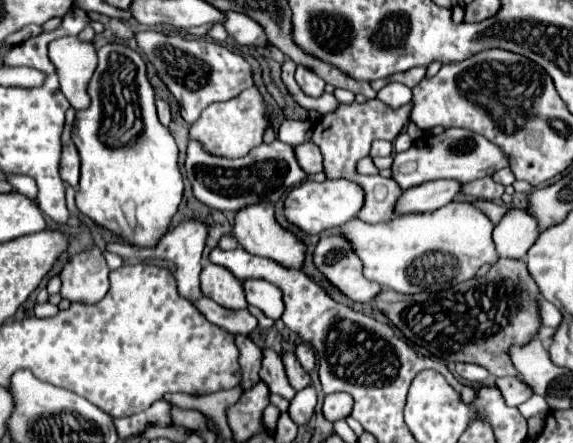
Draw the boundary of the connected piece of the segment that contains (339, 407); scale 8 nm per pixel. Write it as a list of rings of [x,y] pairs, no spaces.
[[[335,392],[325,398],[323,414],[325,414],[327,422],[335,424],[337,420],[345,420],[351,414],[351,408],[353,408],[353,398],[345,392]]]

